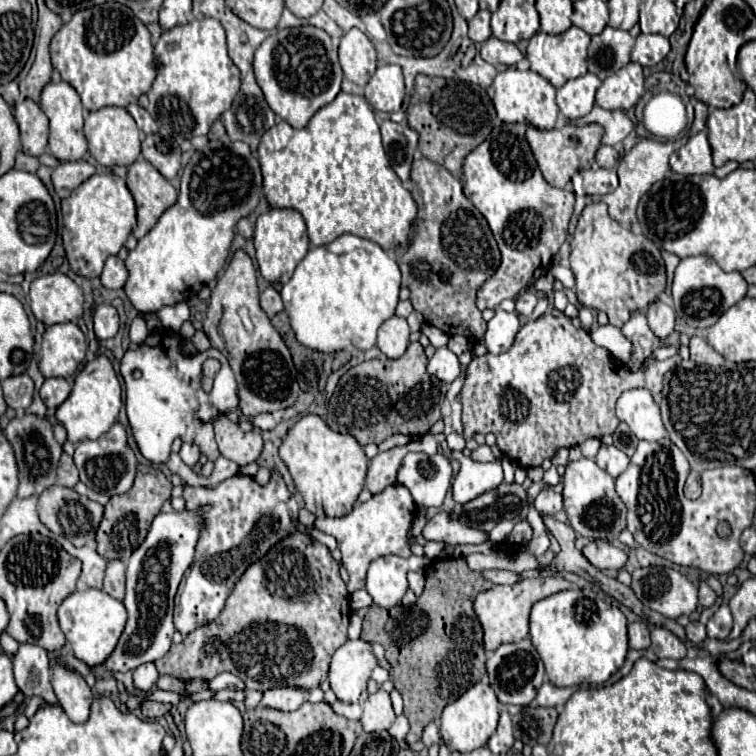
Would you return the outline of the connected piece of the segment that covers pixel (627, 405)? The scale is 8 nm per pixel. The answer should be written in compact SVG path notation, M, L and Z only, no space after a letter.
M630 389L624 391L616 403L616 415L630 431L644 441L658 441L666 437L658 405L654 403L648 389Z

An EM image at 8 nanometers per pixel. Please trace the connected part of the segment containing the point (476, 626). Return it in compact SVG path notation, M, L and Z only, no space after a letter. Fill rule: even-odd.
M464 557L434 559L426 569L424 593L412 607L382 609L372 605L364 615L362 639L380 643L392 663L392 681L404 699L404 715L410 721L408 743L420 741L422 727L438 721L444 705L486 675L482 625L472 605L476 595L490 587L492 583L480 571L468 569Z

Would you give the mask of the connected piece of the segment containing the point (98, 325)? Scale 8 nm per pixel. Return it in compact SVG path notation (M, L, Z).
M100 305L98 311L94 311L94 333L96 337L102 339L110 339L118 333L120 329L120 319L118 313L112 305Z

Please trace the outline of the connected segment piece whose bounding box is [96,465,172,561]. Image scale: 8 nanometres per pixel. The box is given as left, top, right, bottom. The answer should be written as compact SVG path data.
M140 465L132 489L124 495L112 497L104 507L104 517L96 533L98 553L106 559L122 559L122 561L130 559L130 553L144 541L152 519L160 513L162 503L170 499L170 491L172 483L160 469L154 469L150 465Z

